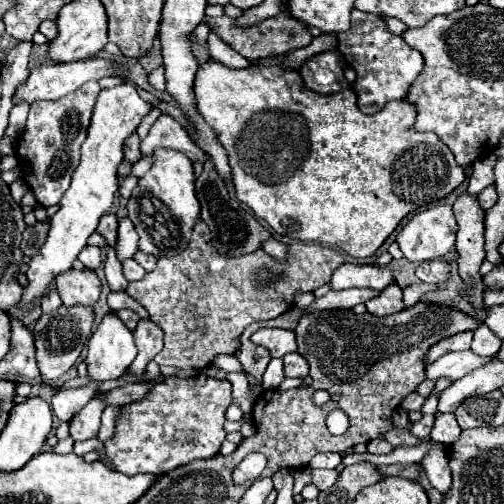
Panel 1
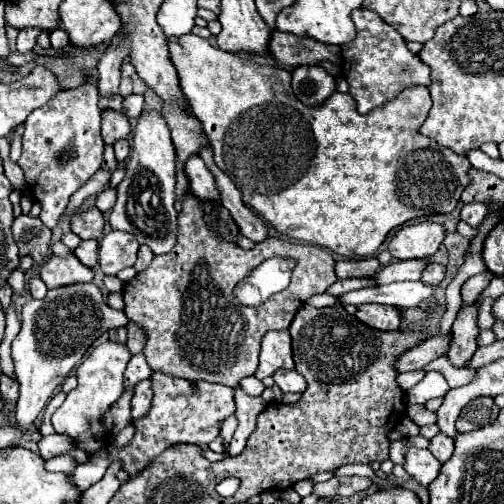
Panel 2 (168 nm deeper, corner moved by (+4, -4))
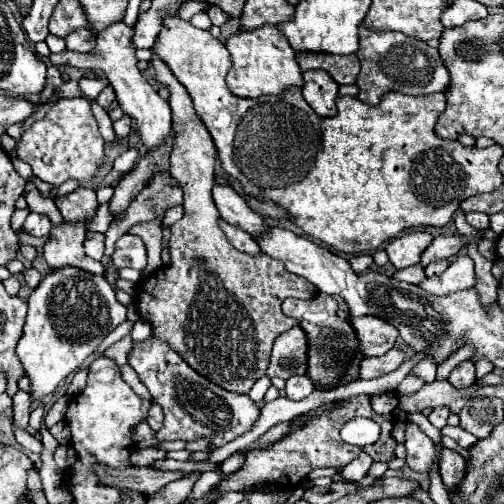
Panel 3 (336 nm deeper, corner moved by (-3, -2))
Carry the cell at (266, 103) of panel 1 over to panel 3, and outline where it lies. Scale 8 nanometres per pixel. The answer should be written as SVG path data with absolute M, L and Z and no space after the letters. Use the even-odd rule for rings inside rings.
M173 14L163 18L161 32L151 50L169 66L175 78L189 92L197 116L215 142L223 170L239 180L247 194L253 194L259 200L273 198L279 206L295 216L297 228L339 252L373 252L383 242L395 238L407 228L441 228L453 218L465 198L493 192L503 182L501 172L497 170L503 156L503 148L499 144L489 148L471 148L455 140L443 140L435 134L439 114L445 110L447 92L423 96L387 92L377 106L367 106L353 96L341 96L337 98L337 114L331 118L321 118L307 106L307 102L303 102L301 88L289 88L287 94L281 96L235 98L225 84L225 76L231 70L227 48L209 32L195 28L191 22L179 20ZM271 146L277 146L277 150L269 154L277 156L273 164L275 168L269 168L271 164L267 164L267 150L271 150Z

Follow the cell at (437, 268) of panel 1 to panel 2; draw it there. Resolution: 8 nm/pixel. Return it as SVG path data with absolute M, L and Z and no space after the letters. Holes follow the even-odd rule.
M428 262L428 266L424 268L422 272L422 282L428 284L428 286L438 286L446 276L446 268L442 264L436 264L436 262Z

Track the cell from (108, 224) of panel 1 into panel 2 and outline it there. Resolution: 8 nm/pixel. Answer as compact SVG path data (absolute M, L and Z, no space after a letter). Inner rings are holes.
M90 208L88 212L76 214L72 218L72 232L76 232L84 240L100 240L104 230L104 218L98 208Z

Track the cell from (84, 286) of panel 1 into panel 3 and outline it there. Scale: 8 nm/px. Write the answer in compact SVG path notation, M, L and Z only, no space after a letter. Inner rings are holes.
M69 222L53 224L49 242L43 246L43 256L49 264L49 268L61 268L61 266L79 266L93 274L103 274L105 268L101 262L89 258L83 252L83 240L85 240L85 226L75 226Z

